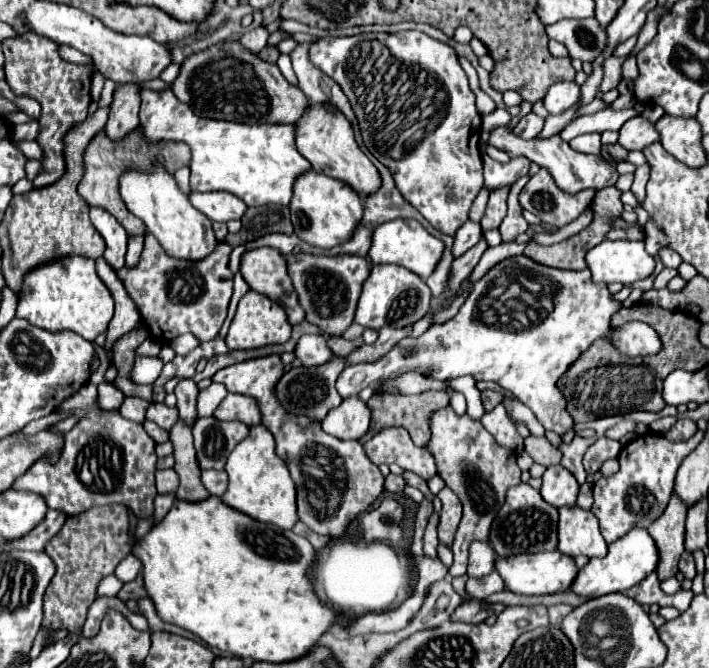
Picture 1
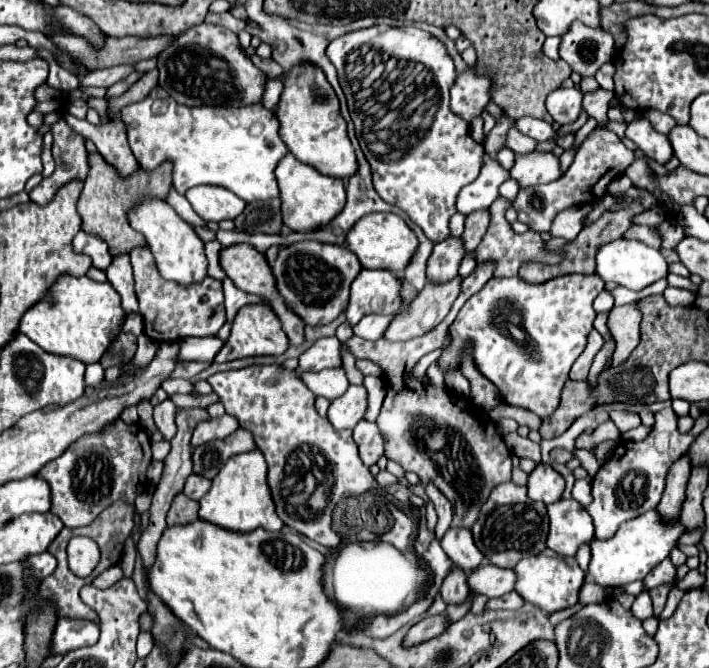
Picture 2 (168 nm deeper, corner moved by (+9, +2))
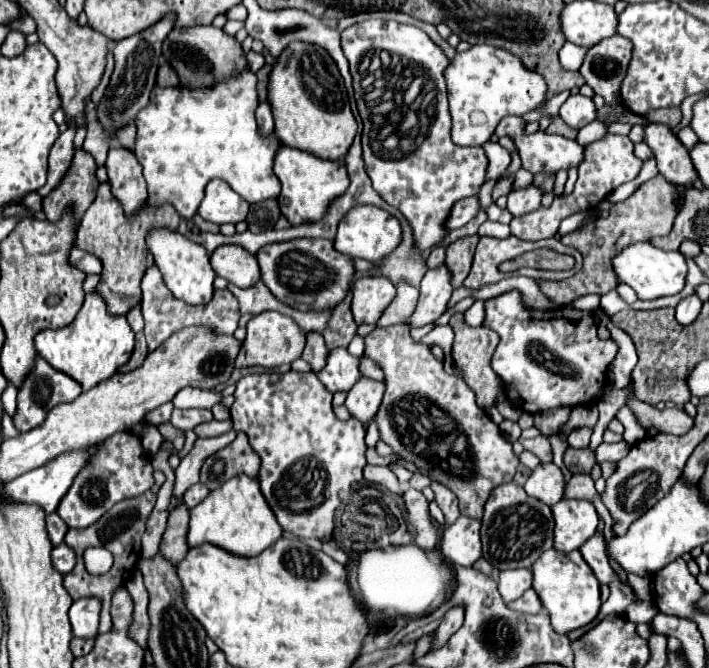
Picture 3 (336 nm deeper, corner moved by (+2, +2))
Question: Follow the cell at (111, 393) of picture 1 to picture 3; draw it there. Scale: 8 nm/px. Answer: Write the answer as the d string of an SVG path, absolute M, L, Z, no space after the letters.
M148 426L146 432L144 432L144 440L142 440L142 446L144 450L154 456L158 450L160 450L160 444L162 444L162 434L158 432L156 426Z

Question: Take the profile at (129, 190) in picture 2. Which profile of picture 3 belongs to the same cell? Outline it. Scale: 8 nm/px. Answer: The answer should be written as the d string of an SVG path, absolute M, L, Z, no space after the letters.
M102 184L98 188L96 200L86 210L86 214L78 226L78 232L76 232L74 246L84 252L94 254L102 262L100 282L94 292L102 296L102 300L108 306L108 314L112 314L112 316L126 316L142 300L142 292L140 292L142 276L146 274L146 270L150 266L154 266L154 258L146 246L146 236L156 228L176 230L178 222L180 222L176 210L172 210L172 206L162 206L158 210L150 210L150 206L144 206L140 212L142 214L136 214L134 218L124 218L122 206L116 202L116 198L112 198L110 186Z

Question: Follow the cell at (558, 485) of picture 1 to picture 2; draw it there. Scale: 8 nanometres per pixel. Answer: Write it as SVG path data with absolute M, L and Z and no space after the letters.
M539 464L529 474L527 488L529 488L529 498L531 500L539 500L539 502L545 502L545 504L553 504L553 502L561 500L563 490L565 490L565 480L551 466Z

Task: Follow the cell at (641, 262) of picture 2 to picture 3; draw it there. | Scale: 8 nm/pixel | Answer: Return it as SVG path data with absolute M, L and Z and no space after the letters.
M640 242L634 246L628 246L620 252L620 256L614 258L614 270L620 278L620 282L632 286L640 300L654 300L660 296L674 296L682 292L686 284L688 264L686 258L680 252L664 252L650 242Z

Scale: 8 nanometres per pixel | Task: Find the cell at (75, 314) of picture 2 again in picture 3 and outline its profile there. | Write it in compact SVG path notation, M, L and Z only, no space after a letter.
M86 294L84 306L76 320L60 330L44 330L34 338L38 354L58 372L68 374L82 386L82 392L100 384L124 366L134 350L134 332L126 318L112 318L98 294Z

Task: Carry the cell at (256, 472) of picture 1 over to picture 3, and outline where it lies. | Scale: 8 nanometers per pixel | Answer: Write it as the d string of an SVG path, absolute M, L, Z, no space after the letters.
M244 476L228 480L220 490L210 492L200 506L192 508L190 528L186 534L188 548L212 544L222 550L228 550L234 556L244 556L244 558L260 554L262 550L272 546L272 542L276 542L280 536L282 536L280 524L276 522L276 516L264 502L258 480Z

